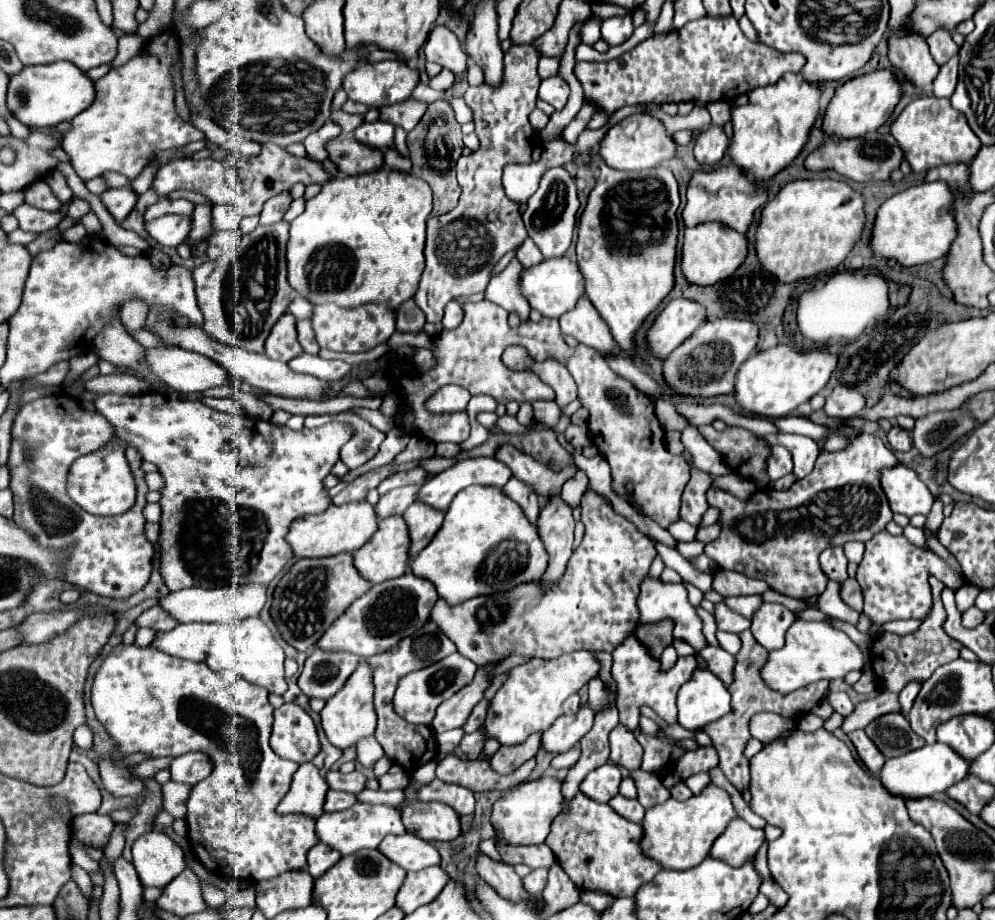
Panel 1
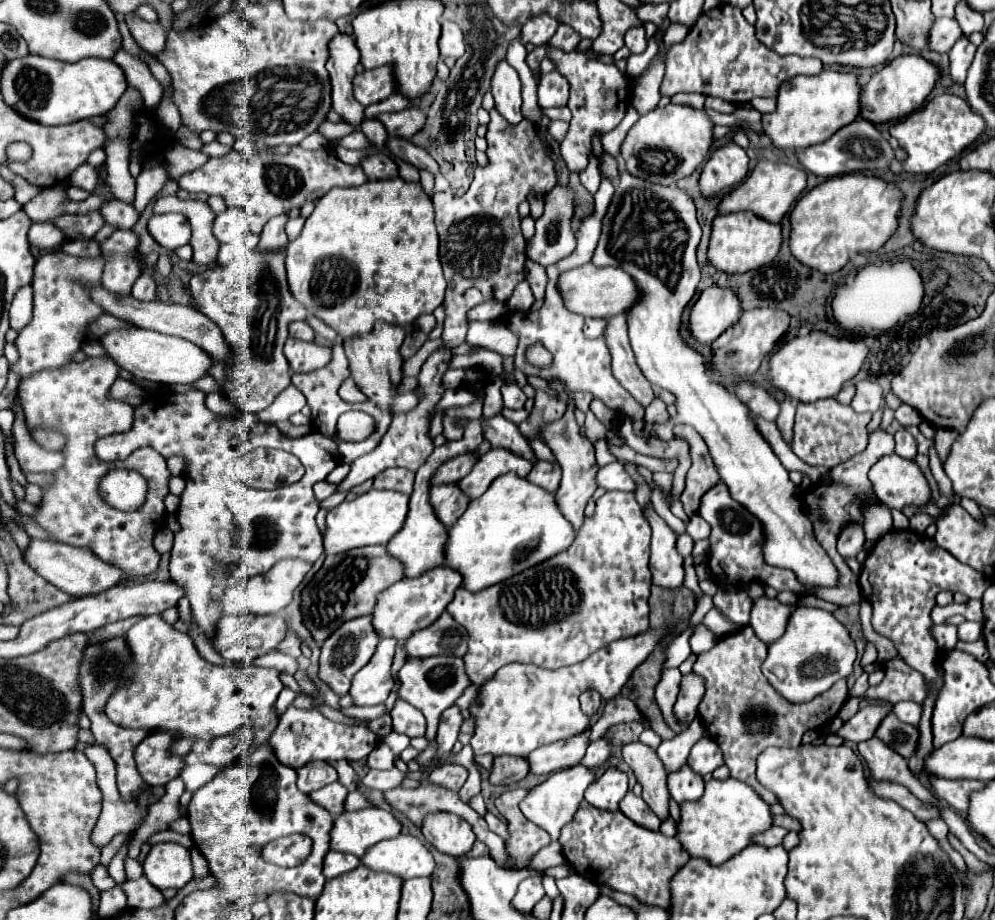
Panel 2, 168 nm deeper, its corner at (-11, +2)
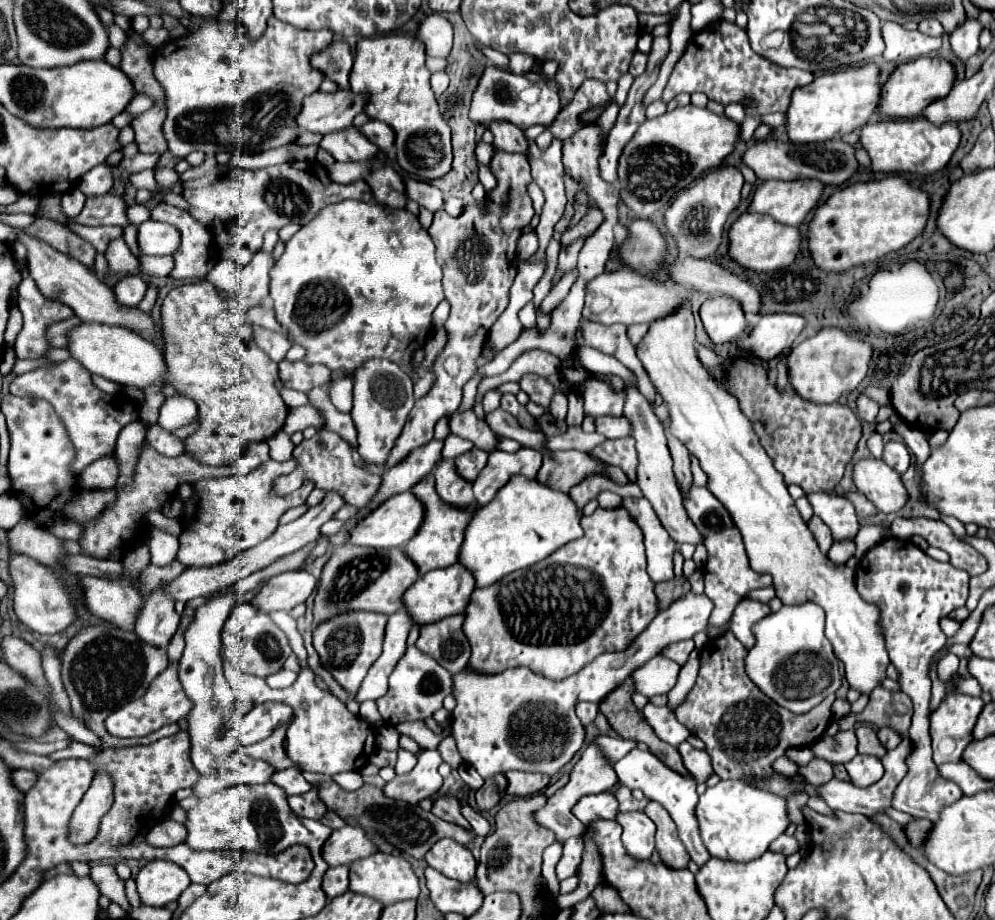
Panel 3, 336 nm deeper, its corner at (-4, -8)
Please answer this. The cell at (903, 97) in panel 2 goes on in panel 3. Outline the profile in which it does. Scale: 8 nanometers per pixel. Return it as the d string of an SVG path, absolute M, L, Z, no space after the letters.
M917 58L913 62L905 62L899 64L887 78L887 82L881 86L881 100L877 104L877 112L875 114L883 114L885 118L897 120L897 118L917 118L923 114L923 110L949 94L949 90L953 88L955 82L955 72L953 66L947 60L941 58Z

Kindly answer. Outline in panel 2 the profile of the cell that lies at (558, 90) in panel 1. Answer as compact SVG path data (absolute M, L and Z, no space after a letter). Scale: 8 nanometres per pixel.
M558 72L542 74L538 80L538 106L552 108L552 106L566 106L568 102L568 80L562 78Z

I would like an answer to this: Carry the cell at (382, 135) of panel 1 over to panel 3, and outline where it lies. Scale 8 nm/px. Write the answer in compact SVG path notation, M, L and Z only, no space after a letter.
M405 176L405 188L407 188L407 196L411 200L415 200L419 206L425 206L431 212L437 212L443 208L443 194L439 192L439 188L435 188L433 184L427 182L419 182L411 176Z

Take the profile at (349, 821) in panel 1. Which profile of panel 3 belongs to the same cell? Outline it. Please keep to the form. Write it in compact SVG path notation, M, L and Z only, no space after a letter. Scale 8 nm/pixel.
M347 824L339 830L333 830L333 834L329 836L323 846L323 860L329 866L341 866L365 858L373 852L377 852L377 846L365 834L365 830Z

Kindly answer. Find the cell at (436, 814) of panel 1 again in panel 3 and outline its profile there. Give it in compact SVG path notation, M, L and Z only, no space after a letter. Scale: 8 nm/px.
M449 838L439 840L429 850L425 860L431 868L445 874L447 878L453 878L459 882L475 880L475 858L469 852L469 848L457 844L455 840L449 840Z

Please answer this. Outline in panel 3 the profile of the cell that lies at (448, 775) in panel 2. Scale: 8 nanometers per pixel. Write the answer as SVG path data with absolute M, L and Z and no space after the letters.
M451 792L443 794L443 796L435 796L433 798L433 808L431 808L433 814L437 814L439 818L447 820L447 822L453 822L453 824L459 824L467 830L471 830L469 822L461 816L461 802L457 796L453 796Z

